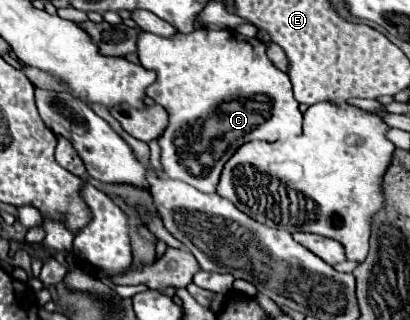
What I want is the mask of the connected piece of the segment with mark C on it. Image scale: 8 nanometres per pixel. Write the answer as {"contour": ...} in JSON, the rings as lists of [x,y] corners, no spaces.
{"contour":[[[196,29],[188,35],[182,35],[182,33],[176,33],[174,37],[158,37],[158,35],[150,35],[150,33],[142,33],[140,39],[138,39],[138,57],[140,57],[140,65],[146,67],[146,69],[152,69],[156,71],[156,81],[146,89],[148,97],[152,97],[156,103],[160,103],[162,107],[166,107],[168,115],[170,115],[170,121],[168,121],[168,127],[164,129],[162,133],[162,139],[158,141],[160,143],[160,149],[162,149],[162,167],[164,167],[164,173],[170,177],[170,179],[180,179],[180,181],[186,181],[188,185],[204,191],[204,193],[214,193],[216,191],[216,185],[218,185],[218,177],[220,177],[220,171],[224,167],[224,163],[232,157],[232,153],[248,143],[248,141],[254,141],[254,139],[262,139],[262,141],[276,141],[282,133],[300,133],[300,125],[302,125],[302,113],[298,109],[298,101],[294,99],[294,93],[292,93],[292,85],[290,85],[290,79],[286,77],[284,71],[280,71],[266,55],[266,45],[260,41],[260,39],[248,39],[248,37],[242,37],[238,35],[236,31],[228,31],[228,29],[220,29],[220,31],[210,31],[210,29]]]}

